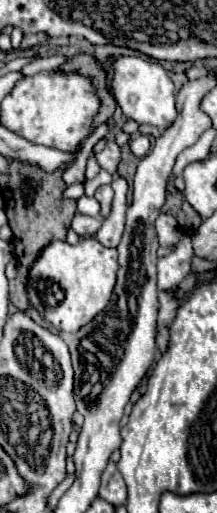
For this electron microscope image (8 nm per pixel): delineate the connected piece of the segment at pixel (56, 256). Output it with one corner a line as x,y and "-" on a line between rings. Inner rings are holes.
94,237
80,239
78,245
54,241
36,259
30,269
26,291
38,315
56,331
76,333
82,325
92,321
110,301
116,283
116,249
102,247

